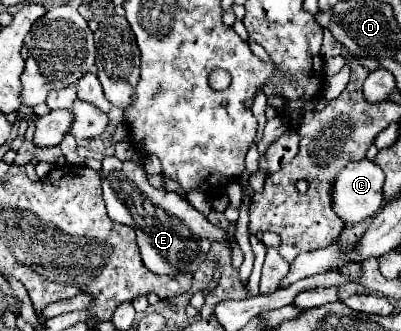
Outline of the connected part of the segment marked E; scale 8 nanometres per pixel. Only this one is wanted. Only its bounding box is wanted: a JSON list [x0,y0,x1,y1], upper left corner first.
[101,156,229,274]

